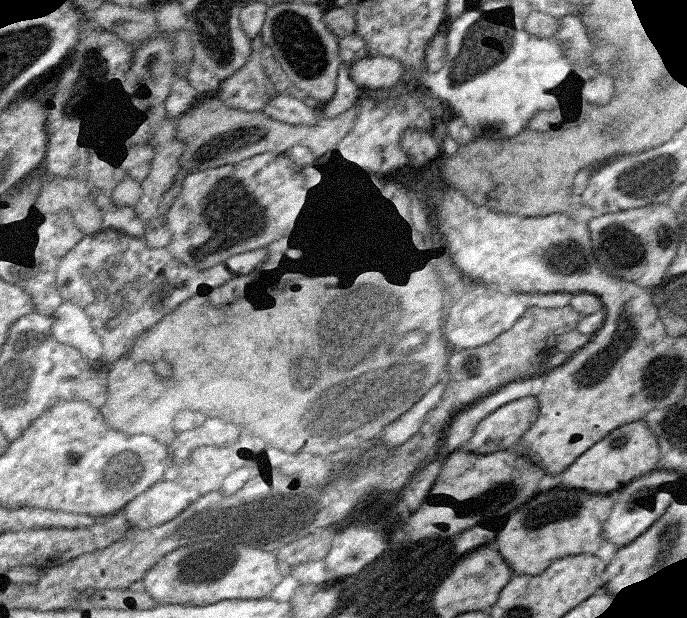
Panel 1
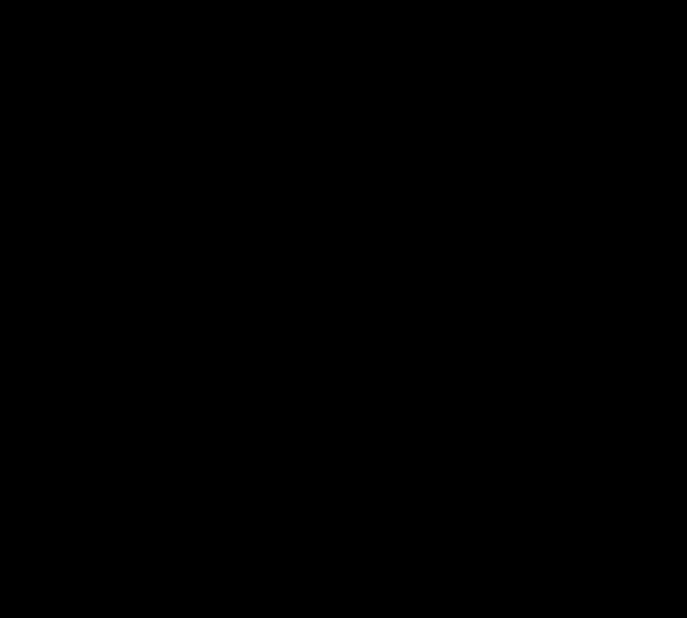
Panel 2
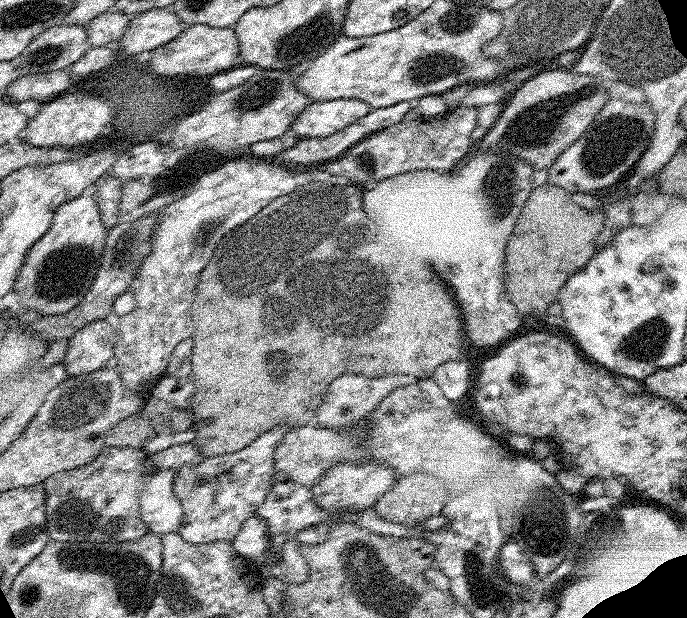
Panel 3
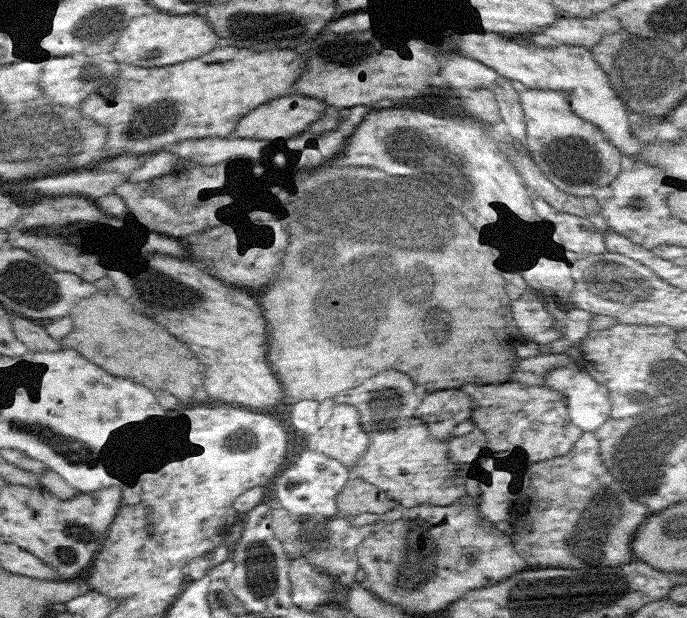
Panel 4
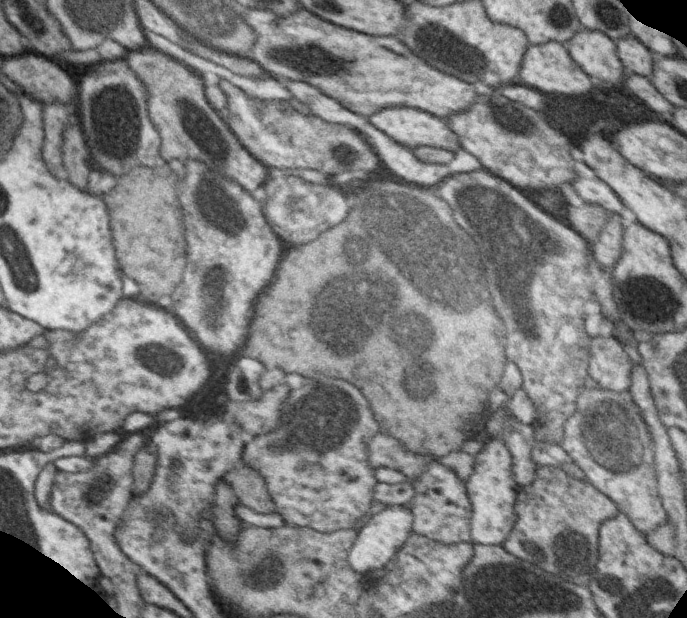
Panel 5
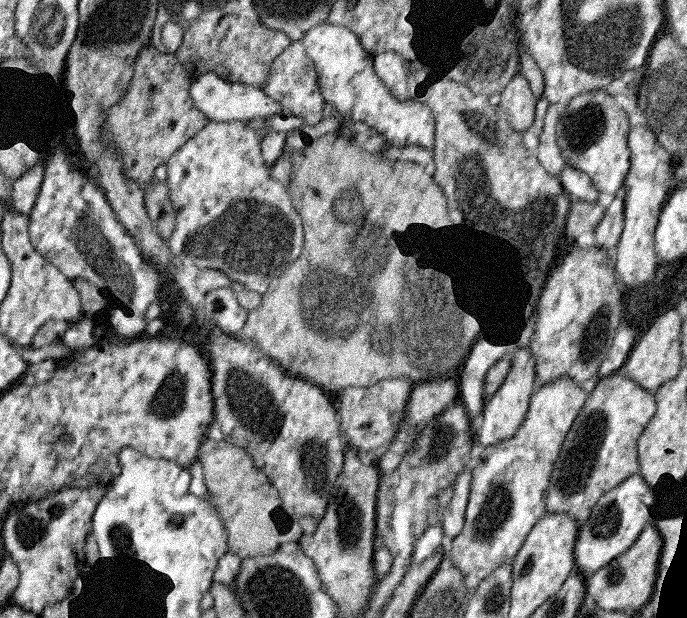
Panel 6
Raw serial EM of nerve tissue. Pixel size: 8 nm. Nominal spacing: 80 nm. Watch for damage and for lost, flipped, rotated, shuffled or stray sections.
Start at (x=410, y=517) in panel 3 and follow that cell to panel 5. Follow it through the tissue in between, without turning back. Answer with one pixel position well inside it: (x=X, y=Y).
(x=250, y=491)

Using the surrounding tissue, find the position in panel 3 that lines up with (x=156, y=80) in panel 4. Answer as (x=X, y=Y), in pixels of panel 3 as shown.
(x=409, y=36)

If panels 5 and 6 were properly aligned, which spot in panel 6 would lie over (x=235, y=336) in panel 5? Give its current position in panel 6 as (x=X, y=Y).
(x=244, y=363)

